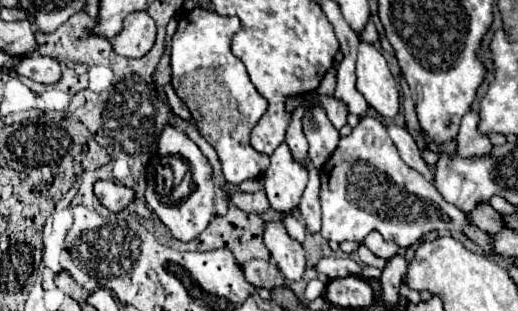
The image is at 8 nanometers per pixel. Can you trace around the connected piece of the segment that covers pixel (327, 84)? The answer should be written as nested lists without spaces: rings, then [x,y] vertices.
[[[334,63],[332,69],[328,69],[326,77],[320,81],[320,85],[318,85],[318,89],[316,89],[320,95],[334,97],[334,85],[336,85],[336,77],[334,77],[334,73],[336,73],[336,71],[338,71],[338,63]]]

